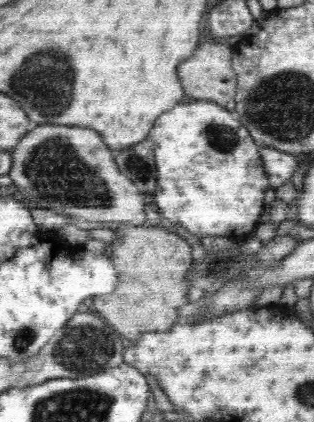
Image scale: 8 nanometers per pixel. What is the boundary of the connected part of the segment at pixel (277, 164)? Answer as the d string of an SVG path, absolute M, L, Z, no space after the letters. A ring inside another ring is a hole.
M262 146L260 158L264 162L270 187L274 189L280 187L286 181L290 181L290 177L298 169L298 159L292 157L289 153L266 149L266 147Z

